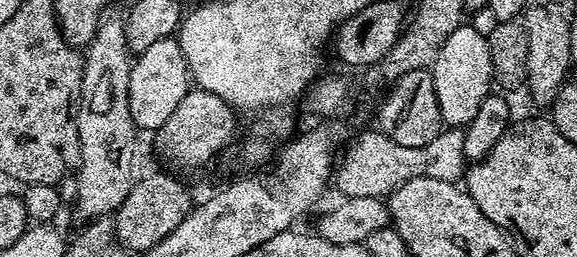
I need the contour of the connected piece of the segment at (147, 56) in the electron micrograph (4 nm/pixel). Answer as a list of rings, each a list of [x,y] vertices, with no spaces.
[[[171,36],[164,40],[156,40],[152,48],[133,59],[130,68],[130,83],[128,84],[128,100],[135,127],[139,131],[157,132],[172,116],[172,111],[180,100],[184,100],[187,90],[191,89],[190,70],[184,60],[184,52],[180,48],[177,37]]]

